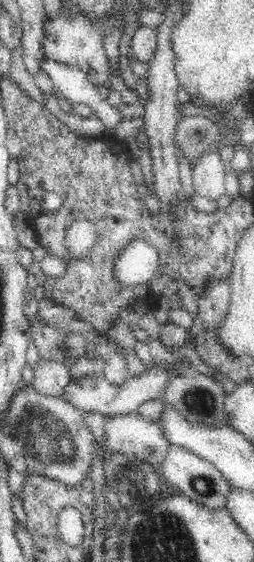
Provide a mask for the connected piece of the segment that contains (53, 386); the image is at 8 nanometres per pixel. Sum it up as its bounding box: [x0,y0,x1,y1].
[30,358,72,397]

